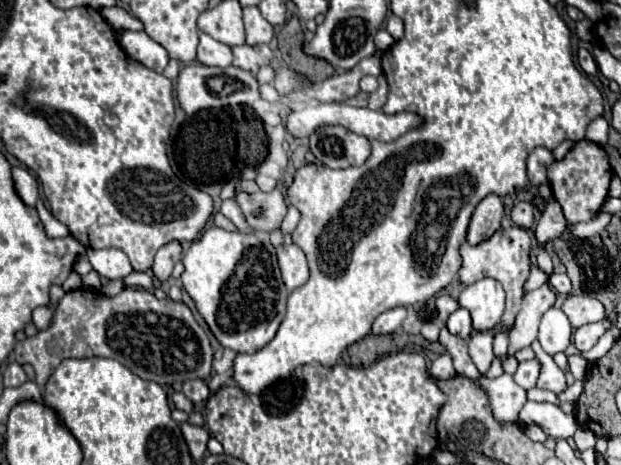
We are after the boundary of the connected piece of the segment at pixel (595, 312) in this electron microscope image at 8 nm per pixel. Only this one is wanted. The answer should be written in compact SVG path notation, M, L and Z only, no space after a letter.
M567 296L563 302L563 312L567 314L573 328L605 318L605 306L591 296Z

